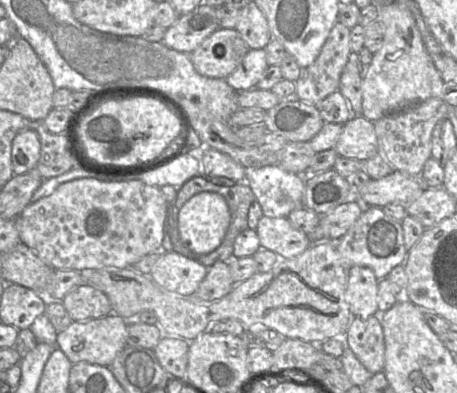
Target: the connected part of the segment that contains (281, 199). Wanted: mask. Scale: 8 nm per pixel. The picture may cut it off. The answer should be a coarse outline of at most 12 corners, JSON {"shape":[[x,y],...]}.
{"shape":[[278,165],[247,170],[264,216],[303,207],[305,176]]}

